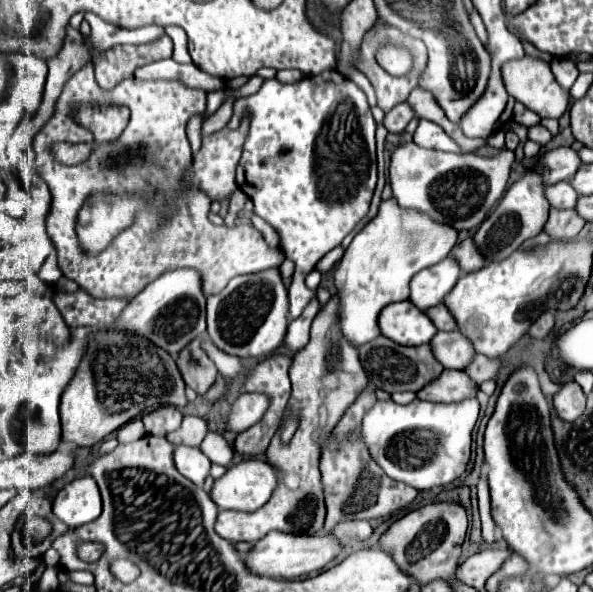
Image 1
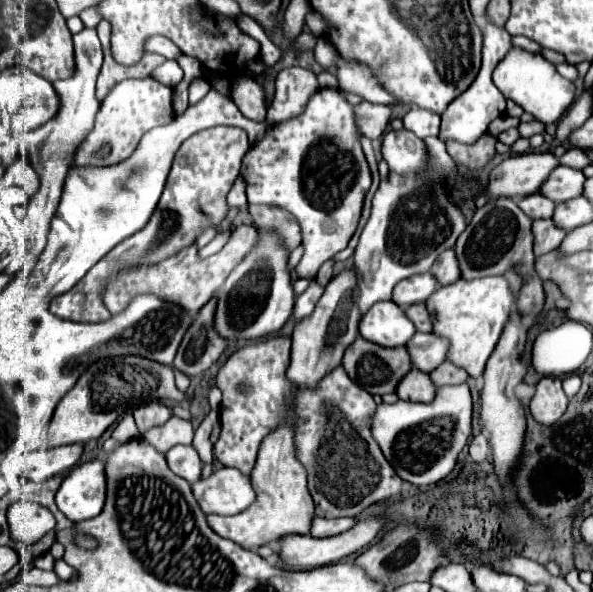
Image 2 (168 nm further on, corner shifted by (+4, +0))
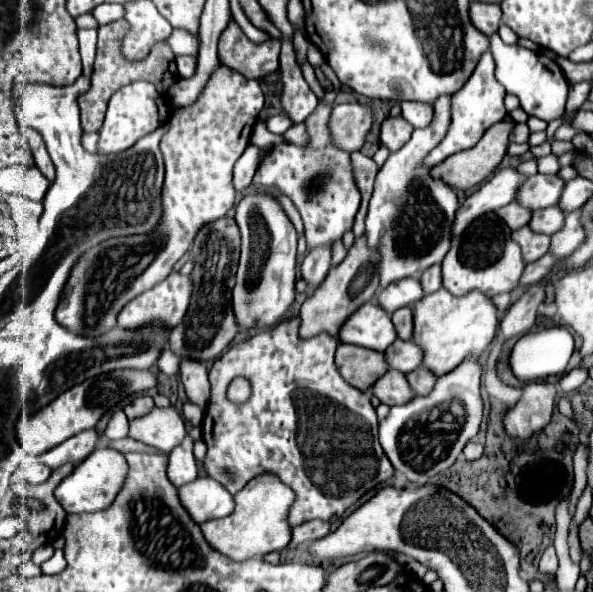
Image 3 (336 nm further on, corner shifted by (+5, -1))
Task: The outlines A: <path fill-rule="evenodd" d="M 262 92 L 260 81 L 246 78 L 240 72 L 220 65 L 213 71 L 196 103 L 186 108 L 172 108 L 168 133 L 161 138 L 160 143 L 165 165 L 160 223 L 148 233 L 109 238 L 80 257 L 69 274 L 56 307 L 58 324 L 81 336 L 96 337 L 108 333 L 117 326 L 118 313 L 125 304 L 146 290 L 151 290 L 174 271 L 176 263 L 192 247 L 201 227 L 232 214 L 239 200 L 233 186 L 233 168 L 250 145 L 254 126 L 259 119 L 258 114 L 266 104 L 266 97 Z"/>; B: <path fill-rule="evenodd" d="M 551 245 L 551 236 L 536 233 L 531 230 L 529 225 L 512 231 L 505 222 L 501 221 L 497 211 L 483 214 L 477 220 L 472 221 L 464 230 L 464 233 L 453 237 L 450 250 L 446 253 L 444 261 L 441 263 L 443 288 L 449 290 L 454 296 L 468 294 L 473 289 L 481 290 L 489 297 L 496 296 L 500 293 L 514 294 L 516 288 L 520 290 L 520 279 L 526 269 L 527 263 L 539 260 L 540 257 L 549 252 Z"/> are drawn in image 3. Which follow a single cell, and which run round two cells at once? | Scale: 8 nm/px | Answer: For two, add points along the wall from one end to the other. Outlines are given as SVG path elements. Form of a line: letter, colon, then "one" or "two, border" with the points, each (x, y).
A: one
B: two, border (512, 231), (511, 237), (519, 246), (523, 260), (526, 263)

